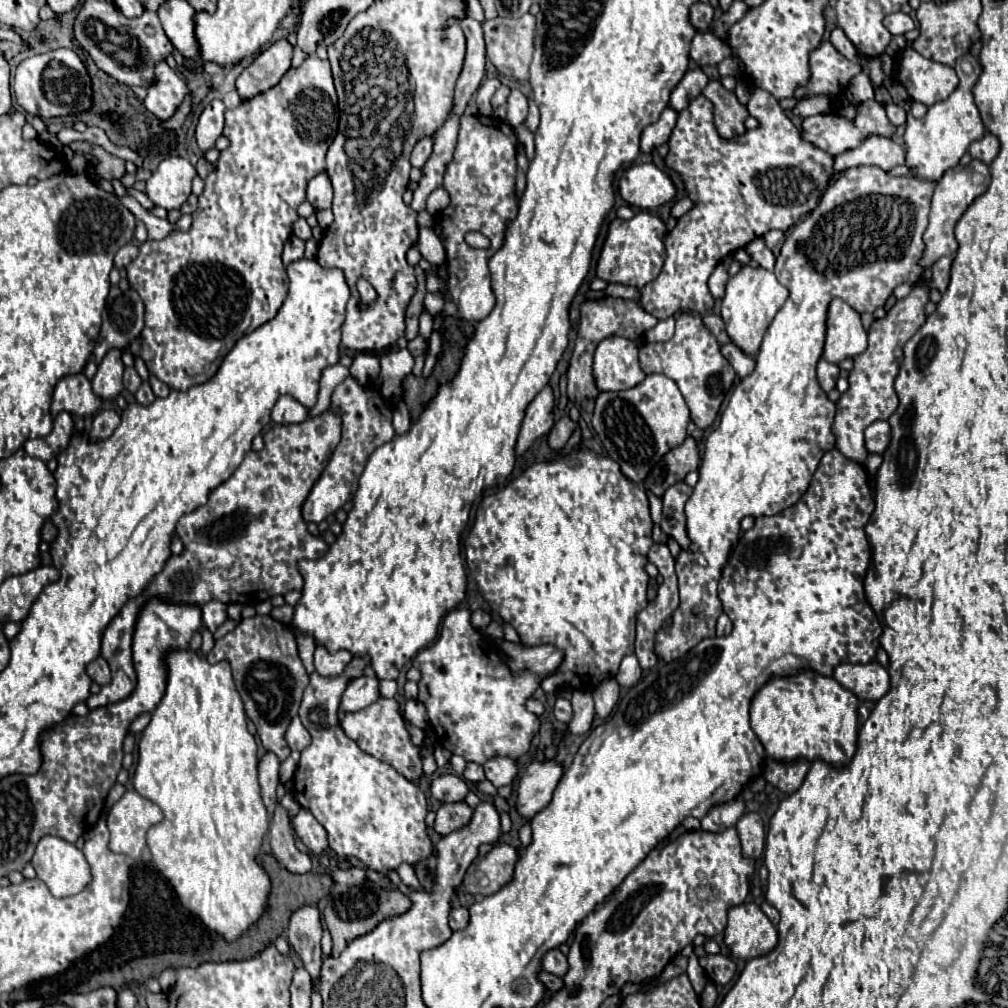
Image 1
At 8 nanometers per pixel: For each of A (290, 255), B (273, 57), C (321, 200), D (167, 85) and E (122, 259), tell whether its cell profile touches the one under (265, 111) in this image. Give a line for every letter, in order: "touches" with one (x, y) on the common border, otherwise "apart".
A: touches (282, 250)
B: touches (267, 89)
C: touches (309, 181)
D: apart
E: touches (134, 258)

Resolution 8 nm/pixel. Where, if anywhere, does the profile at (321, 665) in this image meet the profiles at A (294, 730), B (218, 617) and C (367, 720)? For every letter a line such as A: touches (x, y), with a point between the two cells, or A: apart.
A: apart
B: apart
C: apart

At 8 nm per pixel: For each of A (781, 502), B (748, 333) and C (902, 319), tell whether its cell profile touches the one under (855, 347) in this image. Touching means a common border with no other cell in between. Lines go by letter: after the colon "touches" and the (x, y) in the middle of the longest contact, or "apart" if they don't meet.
A: touches (826, 317)
B: apart
C: touches (866, 346)

